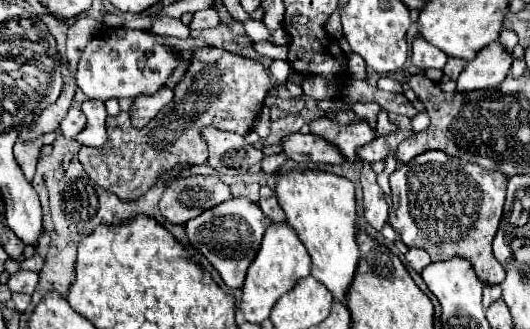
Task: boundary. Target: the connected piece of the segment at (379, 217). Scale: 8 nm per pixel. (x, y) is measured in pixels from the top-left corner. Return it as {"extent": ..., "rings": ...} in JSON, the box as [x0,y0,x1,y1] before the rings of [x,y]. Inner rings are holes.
{"extent":[362,161,388,229],"rings":[[[364,161],[362,167],[362,191],[364,191],[364,217],[374,229],[382,229],[388,219],[388,203],[384,199],[382,189],[376,183],[376,173],[370,169],[370,163]]]}

